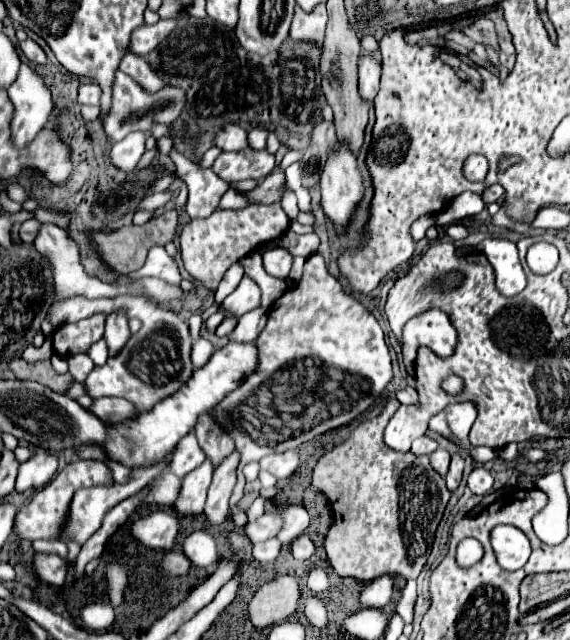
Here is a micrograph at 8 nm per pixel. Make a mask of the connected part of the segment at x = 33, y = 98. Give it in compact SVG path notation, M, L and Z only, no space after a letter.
M22 64L16 82L8 88L8 96L14 106L10 120L12 142L16 148L24 148L38 136L52 114L50 92L36 72L28 64Z

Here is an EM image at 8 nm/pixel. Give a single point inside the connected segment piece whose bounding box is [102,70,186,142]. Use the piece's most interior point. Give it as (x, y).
(132, 109)

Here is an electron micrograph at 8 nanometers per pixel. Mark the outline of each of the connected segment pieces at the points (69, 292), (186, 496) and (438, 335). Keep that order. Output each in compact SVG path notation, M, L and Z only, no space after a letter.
M44 222L40 224L40 230L36 234L34 240L36 250L40 250L52 264L52 274L54 274L54 286L56 286L56 294L54 300L64 300L70 296L86 296L86 298L100 298L100 296L114 296L114 294L126 294L126 288L114 286L114 284L106 284L100 282L98 278L88 278L82 270L82 264L78 260L78 246L76 242L56 224Z
M206 458L198 468L194 468L190 474L182 480L182 490L178 496L178 502L174 502L174 508L182 516L198 516L204 512L206 492L212 482L214 464L210 458Z
M426 310L414 318L410 318L404 326L402 334L403 362L408 374L414 373L414 362L418 346L428 346L438 356L450 356L454 352L454 326L440 310Z

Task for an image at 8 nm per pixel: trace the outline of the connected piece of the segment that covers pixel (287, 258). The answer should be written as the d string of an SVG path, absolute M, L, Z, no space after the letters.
M274 246L274 248L266 248L262 252L262 260L264 260L264 268L270 276L276 276L276 278L282 278L286 280L290 270L292 270L292 254L286 250L286 248L280 248L280 246Z

